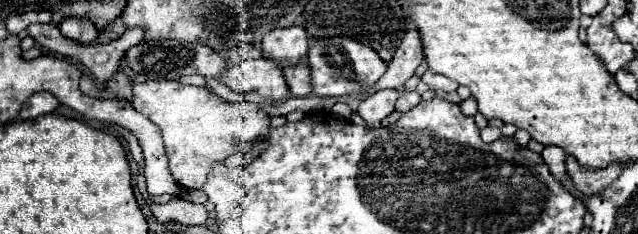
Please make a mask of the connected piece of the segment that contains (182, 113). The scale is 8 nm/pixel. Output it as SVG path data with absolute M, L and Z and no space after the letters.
M133 81L133 107L161 129L171 175L181 187L187 189L201 189L205 183L205 175L209 173L209 167L233 155L233 145L265 139L269 133L269 115L259 111L257 105L245 101L243 103L221 101L219 97L213 97L207 89L183 85L179 81L143 81L143 83Z

